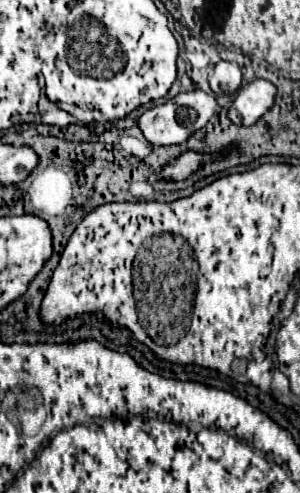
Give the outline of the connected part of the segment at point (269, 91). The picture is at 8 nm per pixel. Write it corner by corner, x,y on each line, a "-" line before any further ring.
252,80
228,106
228,118
238,126
252,126
274,104
276,86
268,80

